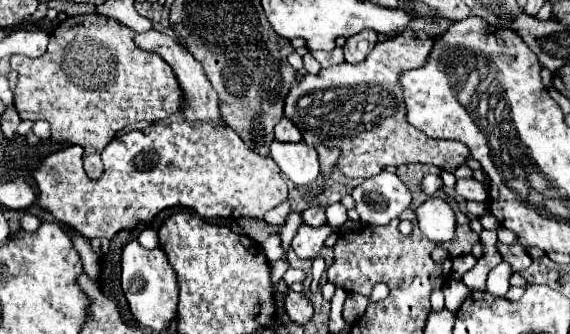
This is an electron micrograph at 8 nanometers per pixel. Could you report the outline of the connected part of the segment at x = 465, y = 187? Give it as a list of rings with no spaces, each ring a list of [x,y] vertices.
[[[474,178],[468,180],[458,180],[456,184],[456,192],[466,198],[466,200],[476,200],[476,202],[486,202],[488,200],[488,190],[484,184],[480,184]]]

